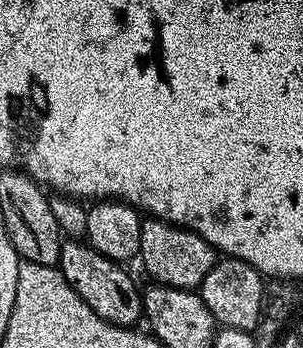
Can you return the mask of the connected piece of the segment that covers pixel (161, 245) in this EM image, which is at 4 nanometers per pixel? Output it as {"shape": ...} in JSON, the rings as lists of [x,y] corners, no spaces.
{"shape":[[[147,217],[143,219],[141,229],[141,245],[139,246],[138,262],[143,262],[143,267],[152,275],[156,284],[164,287],[176,287],[182,291],[195,291],[203,284],[209,269],[217,261],[217,252],[195,231],[190,231],[184,227],[175,227],[172,223],[167,223],[164,219]]]}

